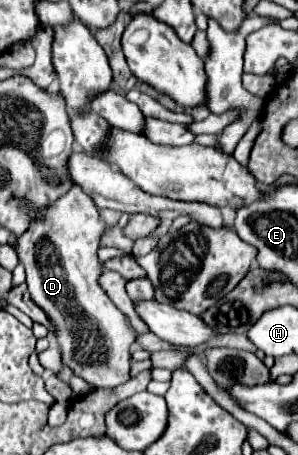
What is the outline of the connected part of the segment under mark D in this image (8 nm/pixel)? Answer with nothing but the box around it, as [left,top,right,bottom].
[16,186,136,388]

